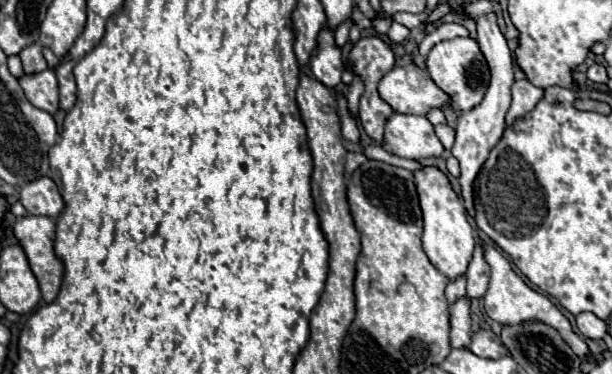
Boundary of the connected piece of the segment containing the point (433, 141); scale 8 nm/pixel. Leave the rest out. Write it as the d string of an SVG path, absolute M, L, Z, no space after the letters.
M393 113L387 121L383 147L399 157L415 161L439 157L445 151L427 117L403 113Z

